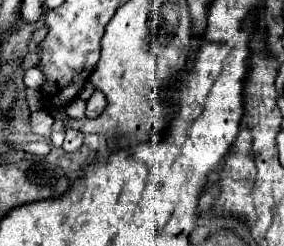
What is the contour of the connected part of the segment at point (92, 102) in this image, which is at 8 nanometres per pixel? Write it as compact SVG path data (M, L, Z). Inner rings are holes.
M95 91L95 93L91 95L91 99L87 101L87 111L85 111L85 115L87 115L87 117L99 117L99 115L103 113L103 107L107 107L107 101L105 101L103 93Z

